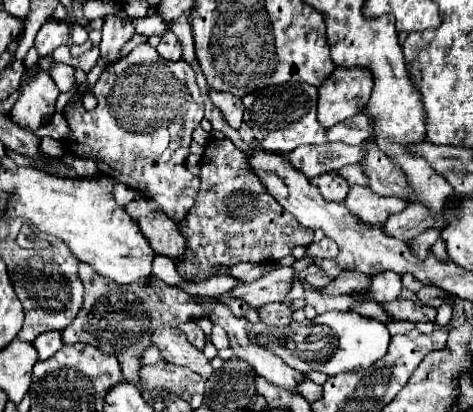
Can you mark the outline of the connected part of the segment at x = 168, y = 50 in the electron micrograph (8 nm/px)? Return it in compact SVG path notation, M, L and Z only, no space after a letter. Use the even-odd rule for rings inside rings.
M166 31L162 35L160 45L156 47L156 51L166 59L166 61L178 61L182 59L182 45L178 41L178 37L172 31Z

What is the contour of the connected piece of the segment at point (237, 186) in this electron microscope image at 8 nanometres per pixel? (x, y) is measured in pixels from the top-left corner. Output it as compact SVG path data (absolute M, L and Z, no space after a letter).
M210 139L202 153L200 161L200 193L196 197L196 205L188 211L186 219L176 221L182 231L186 231L186 255L182 259L174 259L178 265L180 277L190 283L200 283L214 277L214 265L236 265L242 261L248 263L262 263L262 261L278 261L292 253L294 247L310 247L312 245L312 231L302 227L288 211L282 211L278 201L262 187L262 181L250 171L246 155L234 147L230 139Z

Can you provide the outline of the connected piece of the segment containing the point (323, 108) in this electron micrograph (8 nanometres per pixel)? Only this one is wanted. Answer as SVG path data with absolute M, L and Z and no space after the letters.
M336 67L318 89L318 123L324 129L354 117L370 97L372 81L366 69Z

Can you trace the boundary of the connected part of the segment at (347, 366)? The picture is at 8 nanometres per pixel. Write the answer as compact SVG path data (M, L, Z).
M256 311L246 313L246 317L252 323L250 329L250 341L266 347L268 351L282 357L290 367L296 371L322 371L326 375L338 375L346 371L362 371L372 367L378 359L386 355L390 333L388 327L372 317L362 317L358 313L346 311L330 311L324 315L318 315L316 319L306 319L302 323L292 321L288 327L268 327L256 317Z

